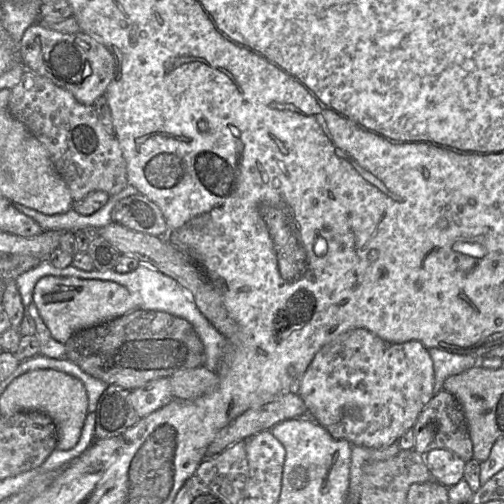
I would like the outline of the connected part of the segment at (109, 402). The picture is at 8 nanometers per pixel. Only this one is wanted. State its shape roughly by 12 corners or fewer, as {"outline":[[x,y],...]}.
{"outline":[[108,385],[95,410],[95,440],[140,417],[130,391]]}

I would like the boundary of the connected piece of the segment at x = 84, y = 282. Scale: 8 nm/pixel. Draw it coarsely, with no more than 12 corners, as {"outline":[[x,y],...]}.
{"outline":[[51,275],[33,303],[62,344],[137,309],[118,283]]}

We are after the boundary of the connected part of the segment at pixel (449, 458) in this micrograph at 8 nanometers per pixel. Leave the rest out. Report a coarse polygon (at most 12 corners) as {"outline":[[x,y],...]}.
{"outline":[[450,450],[424,458],[432,478],[447,488],[464,477],[466,463]]}

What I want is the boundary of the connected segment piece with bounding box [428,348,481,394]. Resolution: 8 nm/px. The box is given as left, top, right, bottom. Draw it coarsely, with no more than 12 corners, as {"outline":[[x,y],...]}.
{"outline":[[439,348],[428,352],[434,367],[434,394],[448,377],[474,367],[481,355]]}

